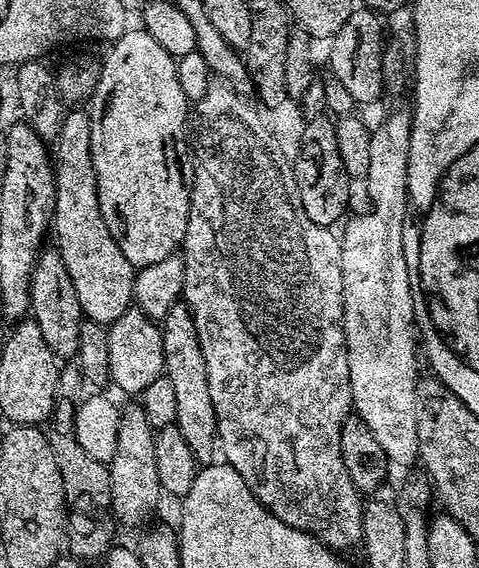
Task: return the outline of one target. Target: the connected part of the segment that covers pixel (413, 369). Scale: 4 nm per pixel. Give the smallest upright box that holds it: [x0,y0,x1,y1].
[341,109,421,467]

